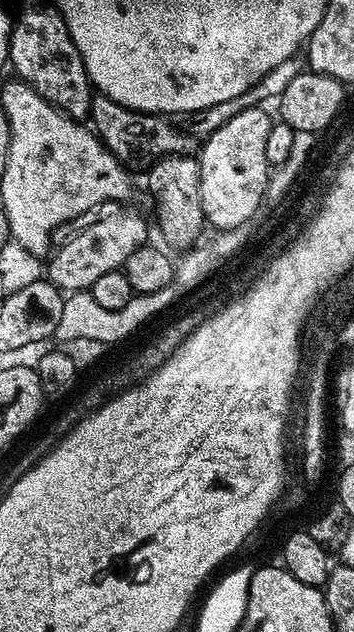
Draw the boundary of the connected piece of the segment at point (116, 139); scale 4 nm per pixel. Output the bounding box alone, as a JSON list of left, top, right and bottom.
[90,94,202,165]

